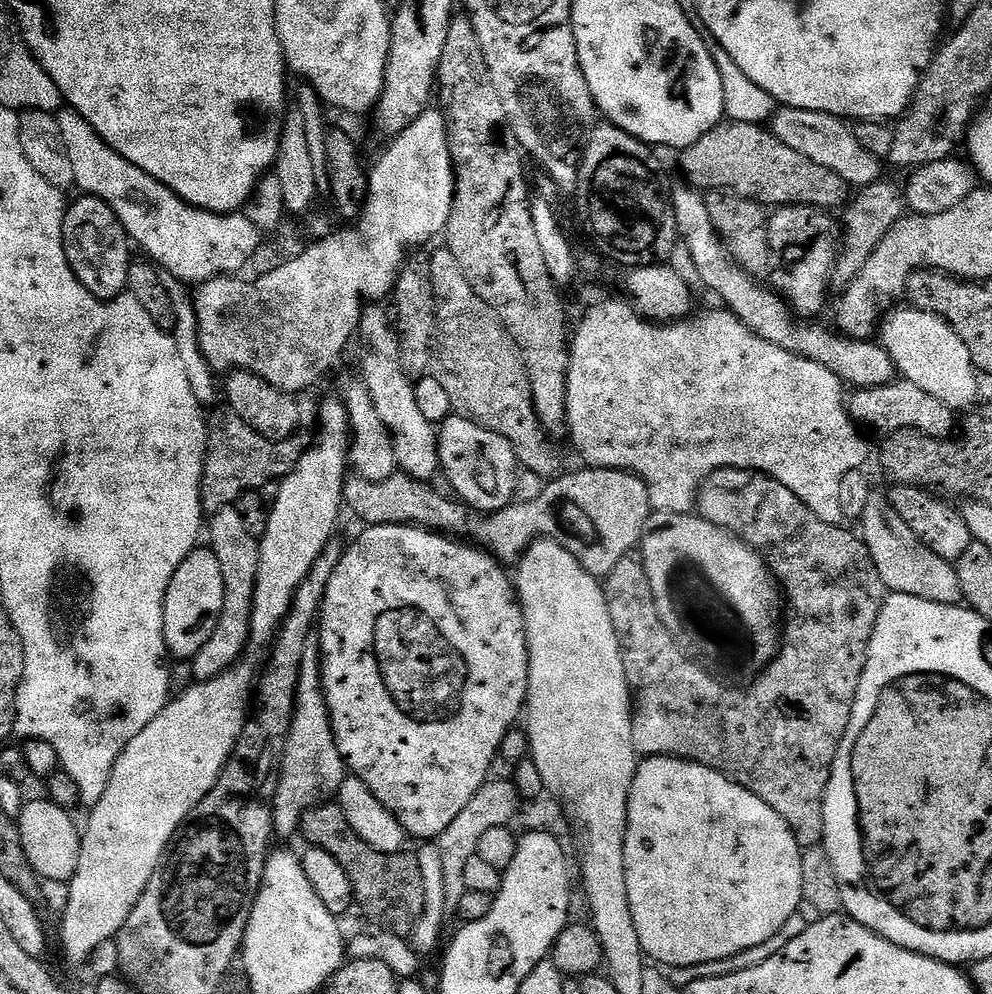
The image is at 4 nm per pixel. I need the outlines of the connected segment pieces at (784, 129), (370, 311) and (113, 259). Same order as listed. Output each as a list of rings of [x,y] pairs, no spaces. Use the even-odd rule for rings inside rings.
[[[781,107],[770,121],[770,130],[776,135],[778,142],[786,142],[790,150],[806,154],[810,162],[818,162],[818,166],[826,166],[826,170],[834,170],[834,174],[838,174],[838,178],[845,180],[849,186],[867,186],[881,179],[882,162],[877,156],[870,154],[870,150],[866,150],[862,142],[858,142],[855,131],[839,116]]]
[[[380,306],[365,307],[360,316],[358,344],[360,340],[360,372],[374,406],[390,430],[394,442],[394,458],[399,471],[405,472],[415,480],[435,481],[436,471],[441,471],[440,438],[437,425],[426,422],[424,415],[418,411],[418,398],[414,398],[416,385],[413,377],[404,373],[402,354],[398,350],[396,325],[393,317],[388,316]]]
[[[81,195],[67,205],[62,226],[62,238],[66,258],[74,270],[74,274],[90,294],[100,300],[112,300],[115,296],[125,295],[128,287],[128,266],[133,263],[134,256],[128,253],[130,241],[128,231],[118,222],[118,214],[93,196]]]

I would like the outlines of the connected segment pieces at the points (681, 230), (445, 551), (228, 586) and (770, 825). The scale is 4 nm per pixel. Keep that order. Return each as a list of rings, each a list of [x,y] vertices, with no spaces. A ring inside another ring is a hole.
[[[691,186],[683,187],[671,189],[676,231],[683,247],[685,244],[692,255],[692,264],[696,267],[697,274],[704,279],[704,284],[710,291],[717,292],[724,299],[723,307],[727,311],[737,316],[758,338],[774,342],[774,346],[782,346],[782,350],[790,350],[810,362],[826,366],[826,370],[834,373],[841,382],[849,385],[852,383],[853,389],[877,388],[897,379],[896,363],[879,343],[849,339],[839,331],[831,332],[830,329],[823,328],[820,322],[805,322],[797,318],[779,291],[743,272],[735,260],[729,257],[727,248],[721,244],[720,236],[710,222],[704,196]]]
[[[391,524],[365,527],[364,533],[351,545],[347,545],[342,562],[338,562],[338,570],[334,570],[334,578],[330,578],[330,586],[326,586],[326,598],[320,608],[318,621],[318,639],[320,642],[320,662],[324,677],[324,696],[328,700],[328,712],[332,716],[332,729],[338,750],[342,754],[347,771],[357,776],[398,818],[409,837],[417,836],[420,842],[432,842],[443,834],[446,826],[466,810],[470,798],[478,794],[478,790],[489,779],[492,763],[497,763],[500,754],[500,743],[510,729],[517,727],[519,718],[526,708],[528,698],[528,643],[526,642],[526,626],[524,615],[520,609],[520,601],[514,587],[514,580],[506,573],[505,565],[495,556],[456,538],[449,538],[439,532],[430,532],[427,528],[414,528],[410,524]],[[452,652],[460,655],[462,663],[468,667],[468,676],[444,676],[443,668],[452,664]],[[386,660],[392,660],[402,669],[409,668],[412,673],[412,698],[404,698],[406,688],[390,684],[386,678]]]
[[[235,506],[211,513],[206,536],[207,539],[208,536],[212,539],[210,547],[218,558],[218,563],[222,565],[224,605],[222,614],[218,618],[218,626],[214,634],[210,634],[210,642],[206,642],[206,646],[202,646],[202,650],[198,650],[198,654],[191,659],[193,674],[197,681],[209,680],[228,671],[245,655],[249,647],[250,618],[260,557],[260,541],[247,532],[246,525],[243,524],[242,517]]]
[[[650,756],[639,761],[636,777],[628,795],[628,829],[624,843],[624,869],[626,870],[626,894],[630,898],[630,914],[634,914],[634,930],[638,930],[638,942],[645,957],[657,965],[669,964],[673,970],[698,966],[702,962],[725,960],[742,954],[754,946],[762,946],[768,940],[774,940],[790,922],[790,918],[801,911],[802,894],[802,858],[801,847],[790,826],[762,798],[750,794],[730,778],[693,760],[677,760],[675,756]]]

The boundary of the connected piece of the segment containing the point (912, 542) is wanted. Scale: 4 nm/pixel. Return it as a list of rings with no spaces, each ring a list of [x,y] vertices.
[[[873,494],[866,504],[866,514],[862,521],[862,539],[874,558],[874,566],[882,578],[885,589],[892,594],[910,594],[926,602],[959,605],[964,599],[962,586],[953,561],[938,558],[921,540],[902,522],[898,510],[888,501],[887,495]]]

